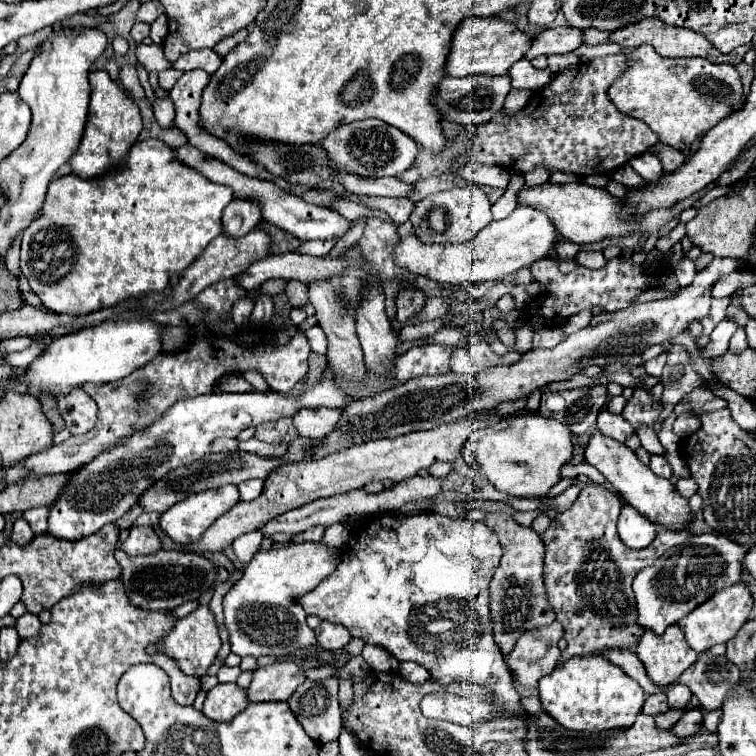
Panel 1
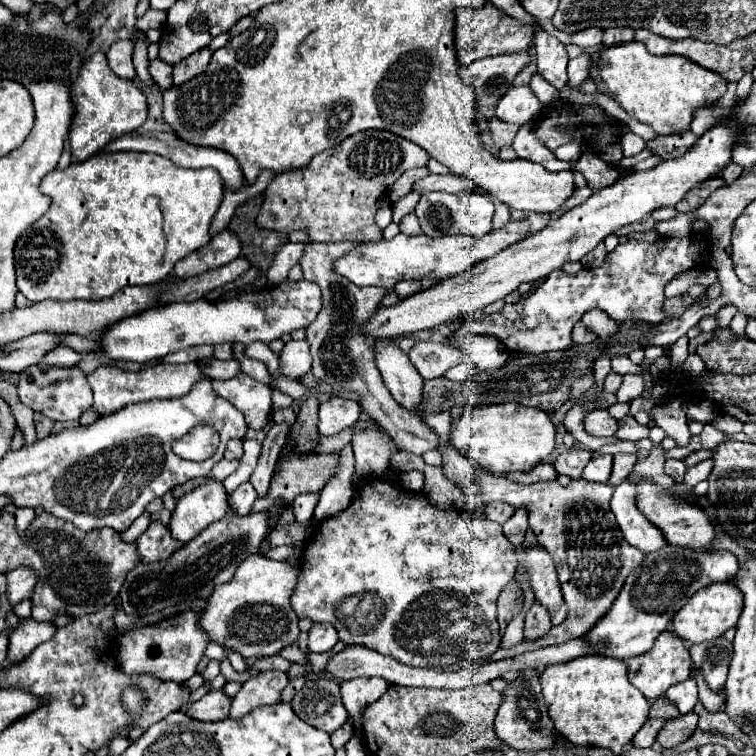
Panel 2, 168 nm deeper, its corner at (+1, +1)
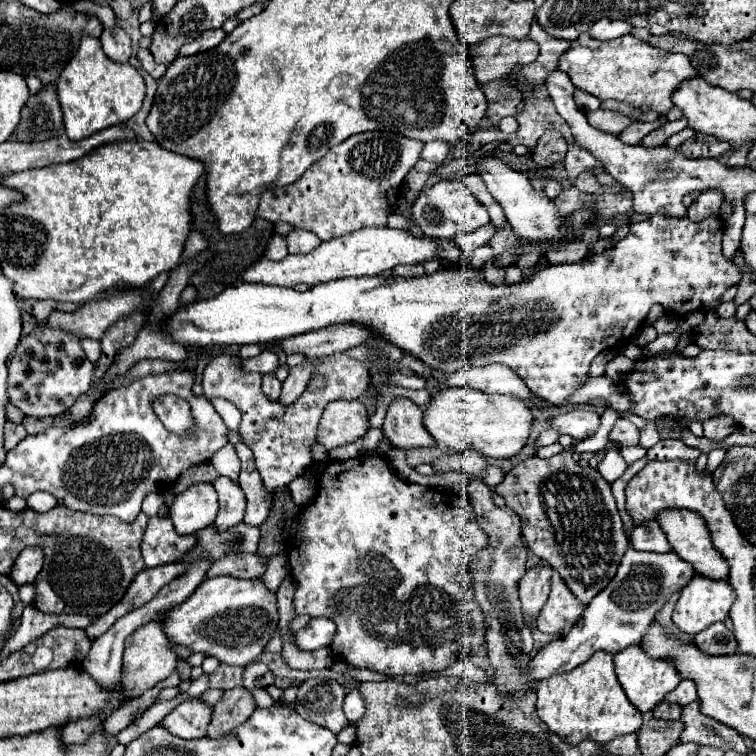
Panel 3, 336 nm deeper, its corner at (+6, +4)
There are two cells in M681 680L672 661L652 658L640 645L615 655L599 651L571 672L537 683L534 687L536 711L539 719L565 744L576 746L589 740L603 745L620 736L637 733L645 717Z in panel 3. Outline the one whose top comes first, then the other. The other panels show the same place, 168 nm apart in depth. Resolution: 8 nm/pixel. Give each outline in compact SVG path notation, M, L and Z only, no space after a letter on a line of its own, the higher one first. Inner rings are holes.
M640 645L628 647L623 652L615 654L614 666L625 696L636 711L642 713L644 717L650 715L651 710L663 702L665 696L672 692L682 680L672 661L652 658L642 650Z
M596 652L571 672L542 680L534 689L539 719L569 746L576 746L584 740L607 744L620 736L637 733L645 719L625 696L616 676L614 655L610 652Z

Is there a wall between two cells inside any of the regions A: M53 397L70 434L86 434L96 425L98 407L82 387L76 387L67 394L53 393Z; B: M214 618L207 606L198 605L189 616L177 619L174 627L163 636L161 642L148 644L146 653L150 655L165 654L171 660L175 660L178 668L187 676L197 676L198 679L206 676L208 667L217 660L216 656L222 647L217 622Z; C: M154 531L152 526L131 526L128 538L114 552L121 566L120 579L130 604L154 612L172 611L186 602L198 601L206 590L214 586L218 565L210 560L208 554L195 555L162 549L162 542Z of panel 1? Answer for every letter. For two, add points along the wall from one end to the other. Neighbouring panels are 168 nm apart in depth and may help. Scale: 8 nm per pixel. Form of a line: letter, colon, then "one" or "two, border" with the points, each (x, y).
A: one
B: one
C: two, border (119, 546), (131, 555), (149, 554), (161, 549)

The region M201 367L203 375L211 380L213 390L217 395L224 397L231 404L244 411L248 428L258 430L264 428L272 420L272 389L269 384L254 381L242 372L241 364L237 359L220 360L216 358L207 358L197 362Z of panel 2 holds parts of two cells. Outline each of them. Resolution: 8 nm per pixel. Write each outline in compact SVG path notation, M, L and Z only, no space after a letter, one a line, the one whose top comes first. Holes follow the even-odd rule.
M207 358L197 362L201 367L203 375L210 380L226 380L233 378L236 374L242 372L241 364L237 359L220 360L216 358Z
M245 372L231 379L211 380L213 390L244 411L248 428L264 428L272 420L272 389L269 384L254 381Z

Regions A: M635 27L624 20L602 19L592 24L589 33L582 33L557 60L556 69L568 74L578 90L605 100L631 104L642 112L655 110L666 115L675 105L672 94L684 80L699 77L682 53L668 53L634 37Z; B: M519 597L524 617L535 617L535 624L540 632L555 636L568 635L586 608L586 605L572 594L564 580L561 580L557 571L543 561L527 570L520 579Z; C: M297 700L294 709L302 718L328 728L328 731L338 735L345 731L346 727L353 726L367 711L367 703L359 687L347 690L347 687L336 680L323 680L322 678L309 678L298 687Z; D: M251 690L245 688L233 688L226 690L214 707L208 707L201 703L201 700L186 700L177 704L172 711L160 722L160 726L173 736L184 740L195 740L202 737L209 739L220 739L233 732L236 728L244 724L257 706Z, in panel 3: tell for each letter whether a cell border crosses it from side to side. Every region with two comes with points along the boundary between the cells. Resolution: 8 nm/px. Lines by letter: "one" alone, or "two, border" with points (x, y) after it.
A: two, border (588, 33), (596, 39), (602, 40), (619, 38), (627, 33), (631, 33)
B: two, border (553, 570), (549, 594), (536, 618)
C: two, border (347, 690), (342, 709), (350, 725)
D: two, border (212, 707), (211, 718), (204, 733), (205, 736)

